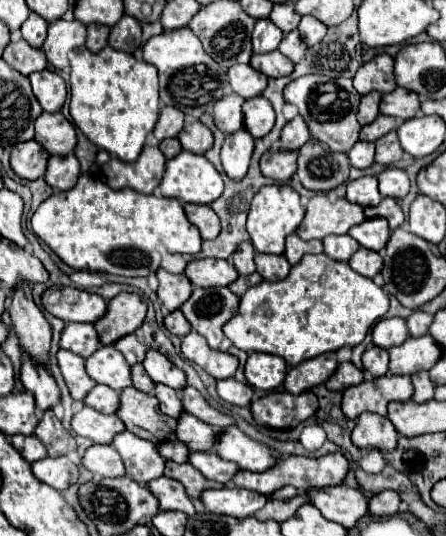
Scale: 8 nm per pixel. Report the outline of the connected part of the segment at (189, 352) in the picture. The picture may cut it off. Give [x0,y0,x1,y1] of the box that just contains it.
[182,331,238,379]

